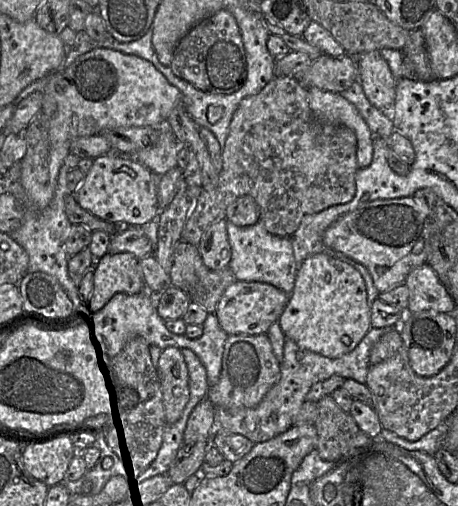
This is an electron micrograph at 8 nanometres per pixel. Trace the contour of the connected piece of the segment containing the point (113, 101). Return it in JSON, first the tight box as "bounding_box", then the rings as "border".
{"bounding_box":[20,47,182,211],"border":[[[96,47],[67,67],[63,67],[62,63],[62,67],[47,75],[49,81],[43,94],[55,99],[57,113],[51,118],[44,136],[36,145],[27,148],[20,161],[20,183],[26,195],[26,210],[42,211],[48,207],[55,194],[59,170],[65,157],[70,154],[70,144],[74,139],[98,135],[104,130],[118,127],[159,127],[167,122],[171,111],[182,102],[181,92],[151,62],[106,47]]]}

